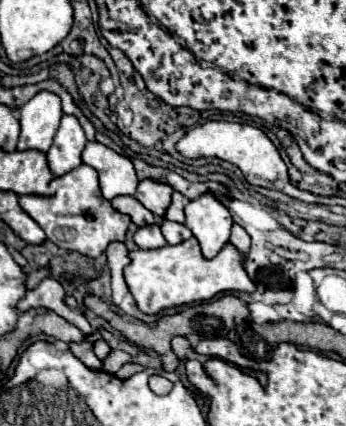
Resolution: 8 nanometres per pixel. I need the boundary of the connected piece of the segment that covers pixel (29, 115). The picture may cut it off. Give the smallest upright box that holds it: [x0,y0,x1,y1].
[18,90,62,152]

